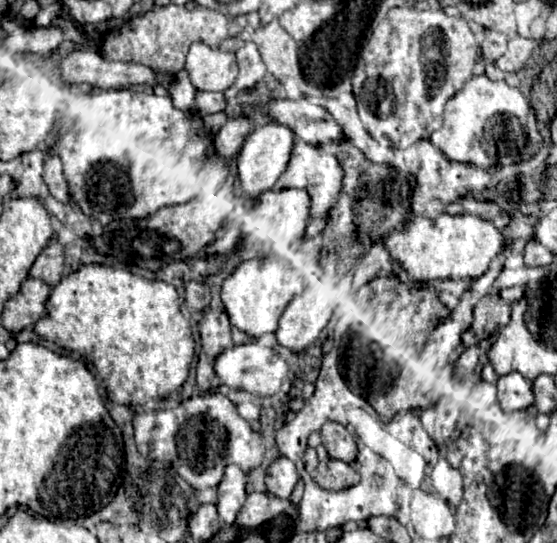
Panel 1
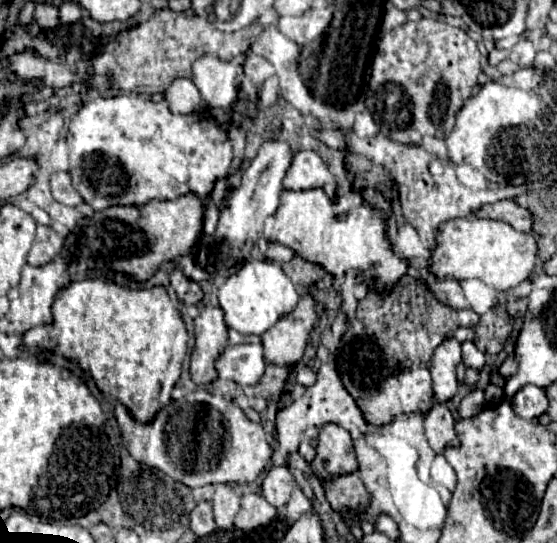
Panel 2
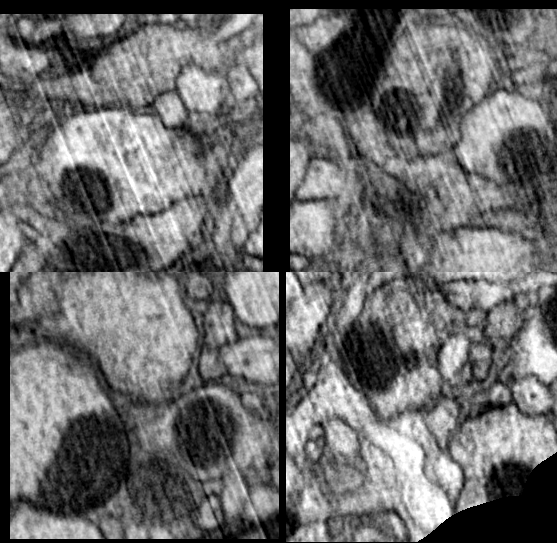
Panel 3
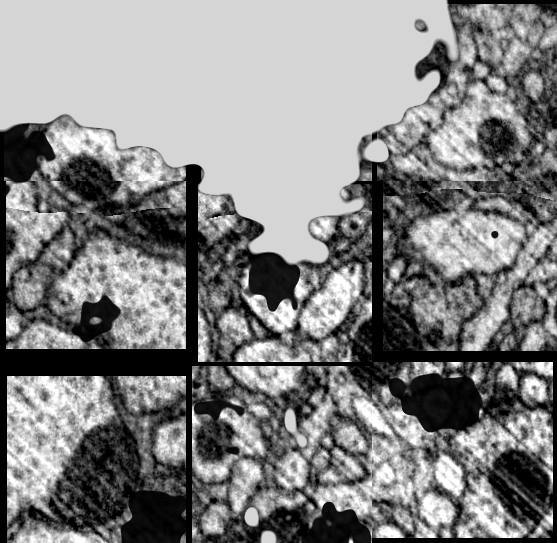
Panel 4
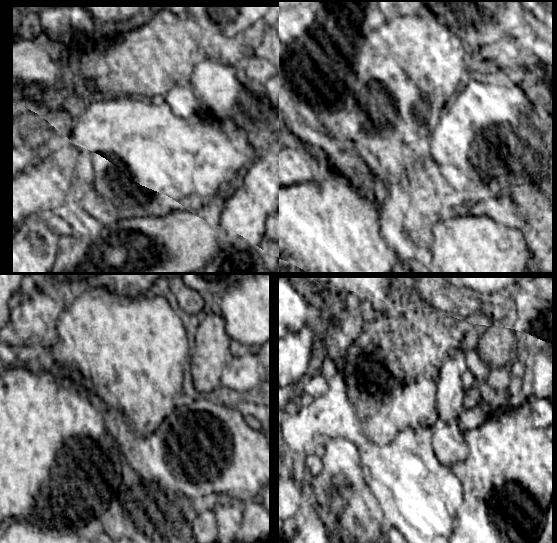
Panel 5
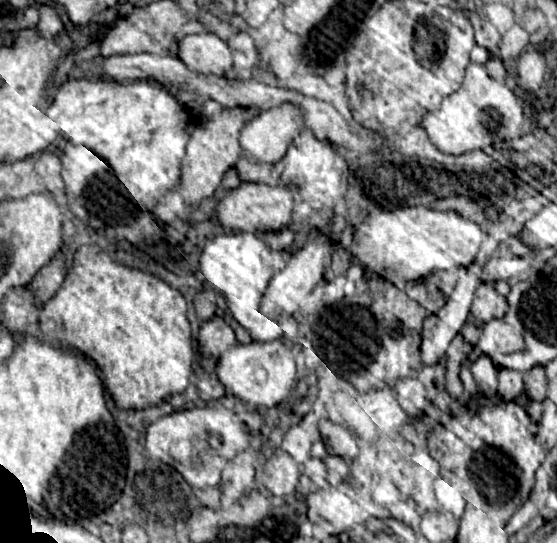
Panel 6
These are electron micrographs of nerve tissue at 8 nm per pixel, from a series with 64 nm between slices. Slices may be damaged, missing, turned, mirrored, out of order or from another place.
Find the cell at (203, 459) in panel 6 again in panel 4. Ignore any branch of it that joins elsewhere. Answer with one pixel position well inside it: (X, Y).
(211, 435)

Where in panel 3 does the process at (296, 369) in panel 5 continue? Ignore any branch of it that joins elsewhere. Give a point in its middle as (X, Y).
(297, 332)

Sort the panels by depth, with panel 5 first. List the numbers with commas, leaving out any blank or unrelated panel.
5, 2, 3, 1, 4, 6

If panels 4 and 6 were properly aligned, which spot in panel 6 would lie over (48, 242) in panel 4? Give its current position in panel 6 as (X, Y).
(40, 267)

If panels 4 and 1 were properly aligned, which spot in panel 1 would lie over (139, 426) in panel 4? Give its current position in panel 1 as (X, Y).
(124, 417)

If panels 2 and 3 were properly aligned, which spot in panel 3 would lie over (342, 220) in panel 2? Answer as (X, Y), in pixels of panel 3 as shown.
(353, 228)

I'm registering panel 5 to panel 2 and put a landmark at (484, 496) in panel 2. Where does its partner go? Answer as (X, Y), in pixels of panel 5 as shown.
(490, 507)

